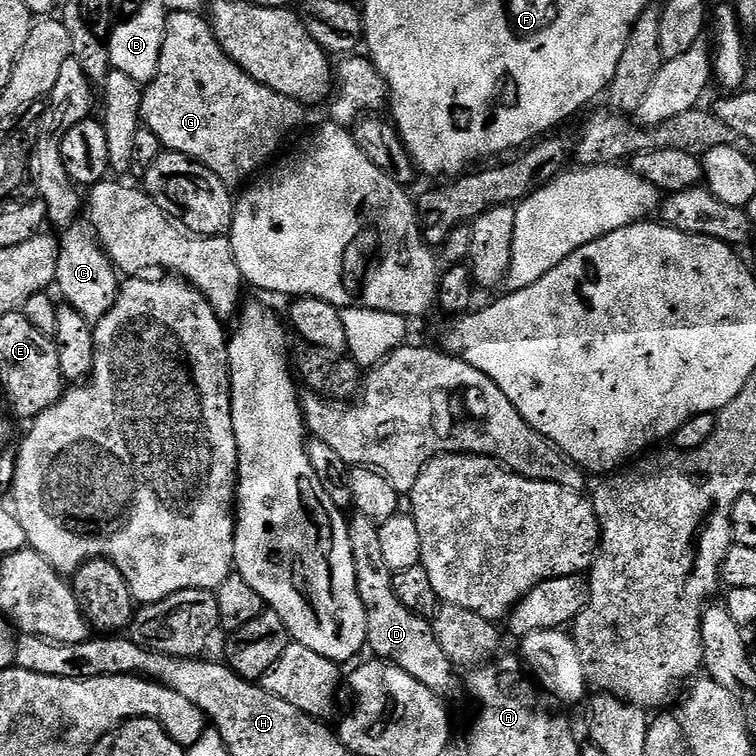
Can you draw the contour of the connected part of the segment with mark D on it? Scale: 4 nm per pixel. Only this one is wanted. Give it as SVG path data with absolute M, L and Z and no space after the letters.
M356 514L353 517L348 520L350 554L354 554L358 594L362 598L362 606L368 619L367 647L370 652L372 648L371 655L387 660L389 664L397 664L402 670L406 670L406 674L418 678L418 682L422 682L422 686L427 688L443 690L454 687L457 669L452 657L438 644L431 623L425 617L406 610L406 606L398 602L398 594L394 594L393 573L382 559L382 545L378 543L379 527L365 516Z

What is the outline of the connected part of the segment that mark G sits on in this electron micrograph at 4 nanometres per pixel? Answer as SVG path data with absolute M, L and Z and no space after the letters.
M174 12L169 15L168 33L162 42L162 58L156 76L144 88L140 118L143 127L156 134L167 151L181 152L191 160L205 164L229 186L243 185L257 175L255 172L303 122L306 108L294 98L286 98L286 94L278 94L270 90L270 86L262 86L262 82L243 72L222 50L211 23L202 17L200 12Z

